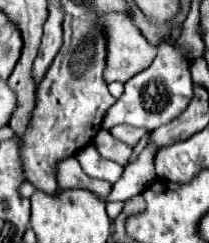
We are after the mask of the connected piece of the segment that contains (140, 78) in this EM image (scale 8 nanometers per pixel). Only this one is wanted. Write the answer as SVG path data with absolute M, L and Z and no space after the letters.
M163 43L159 45L159 55L155 57L155 61L143 73L137 73L131 81L125 83L123 95L117 99L113 107L107 109L101 127L111 129L115 125L127 123L133 127L153 131L177 119L183 113L183 109L187 109L191 99L193 99L193 81L189 73L189 61L171 43Z

